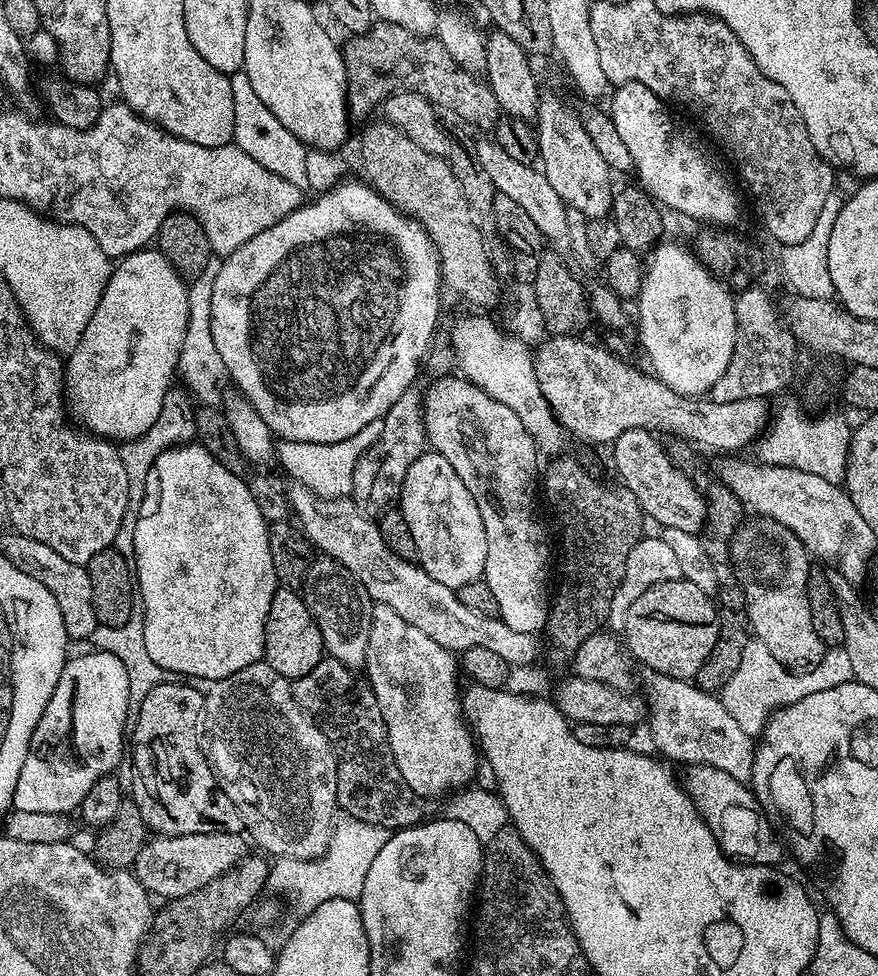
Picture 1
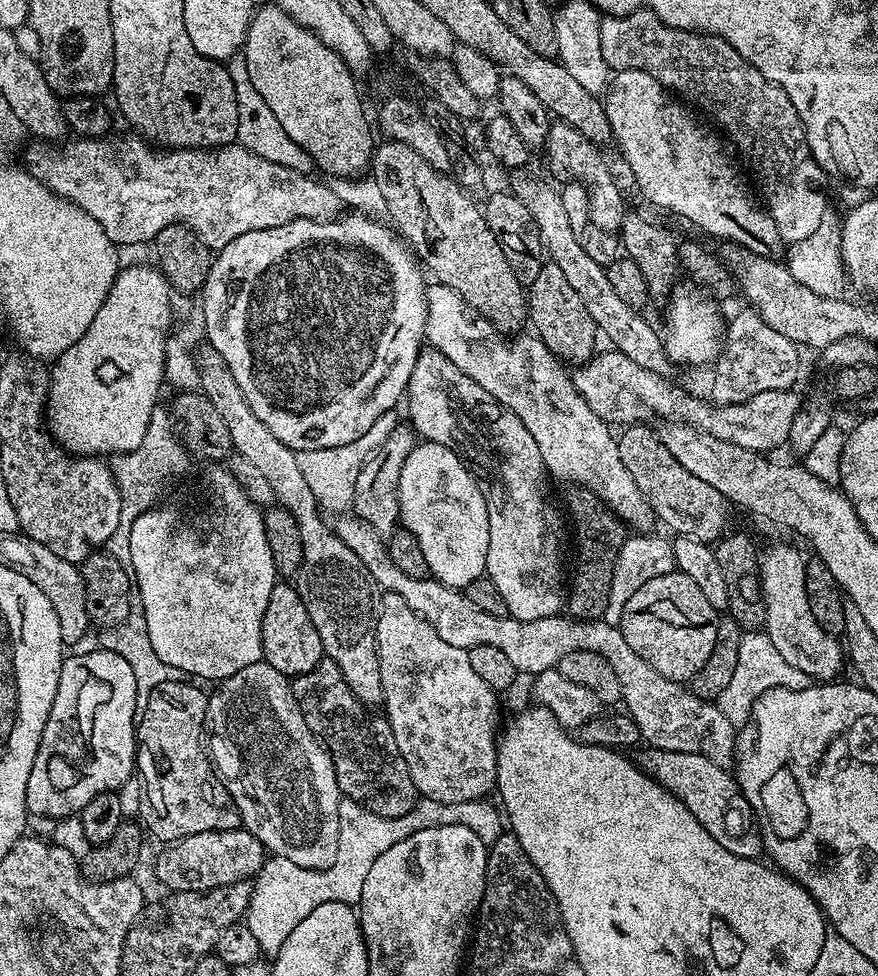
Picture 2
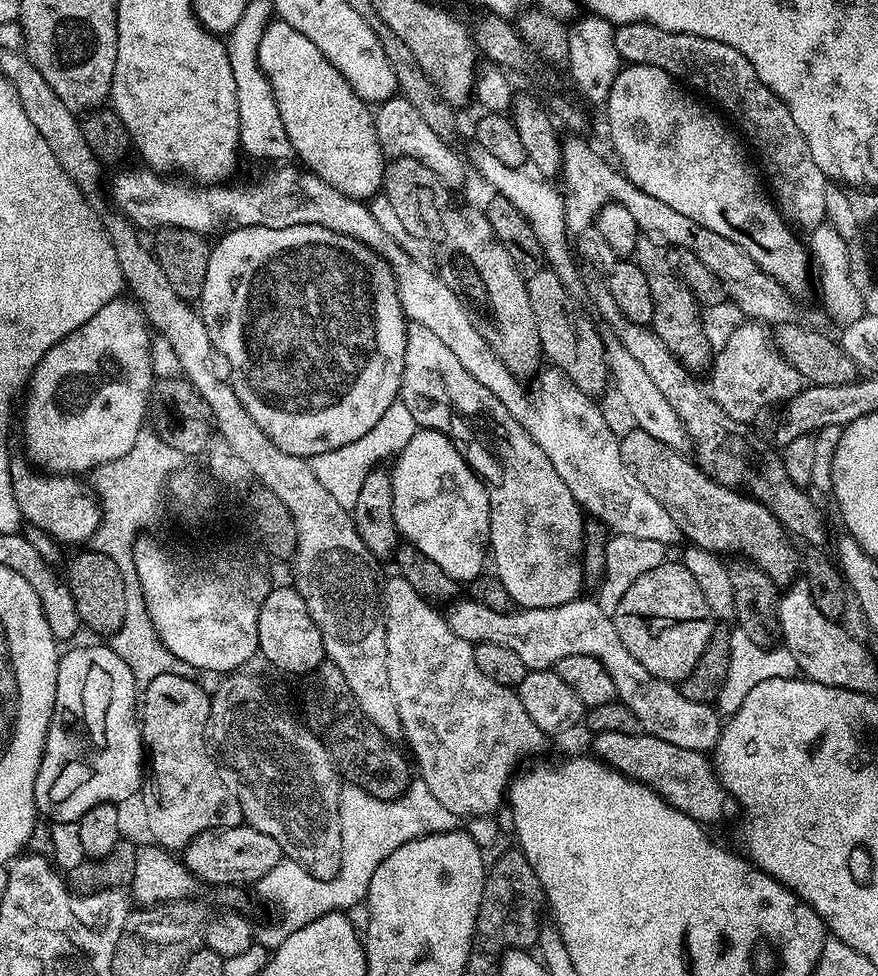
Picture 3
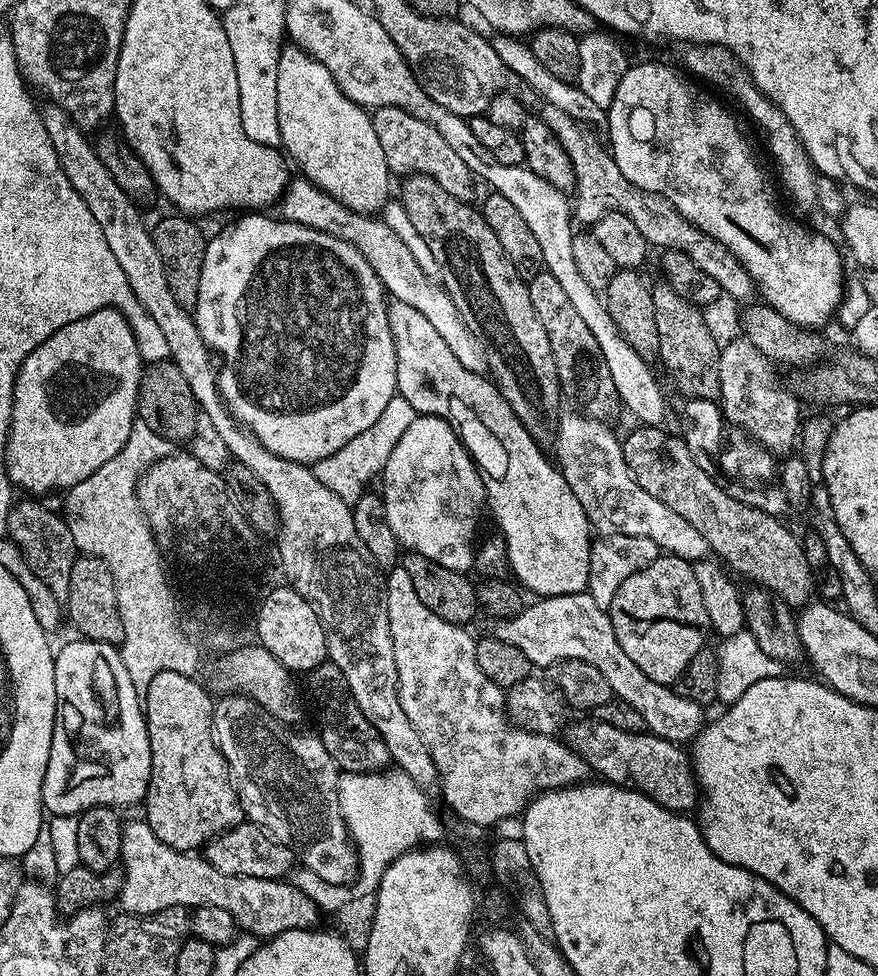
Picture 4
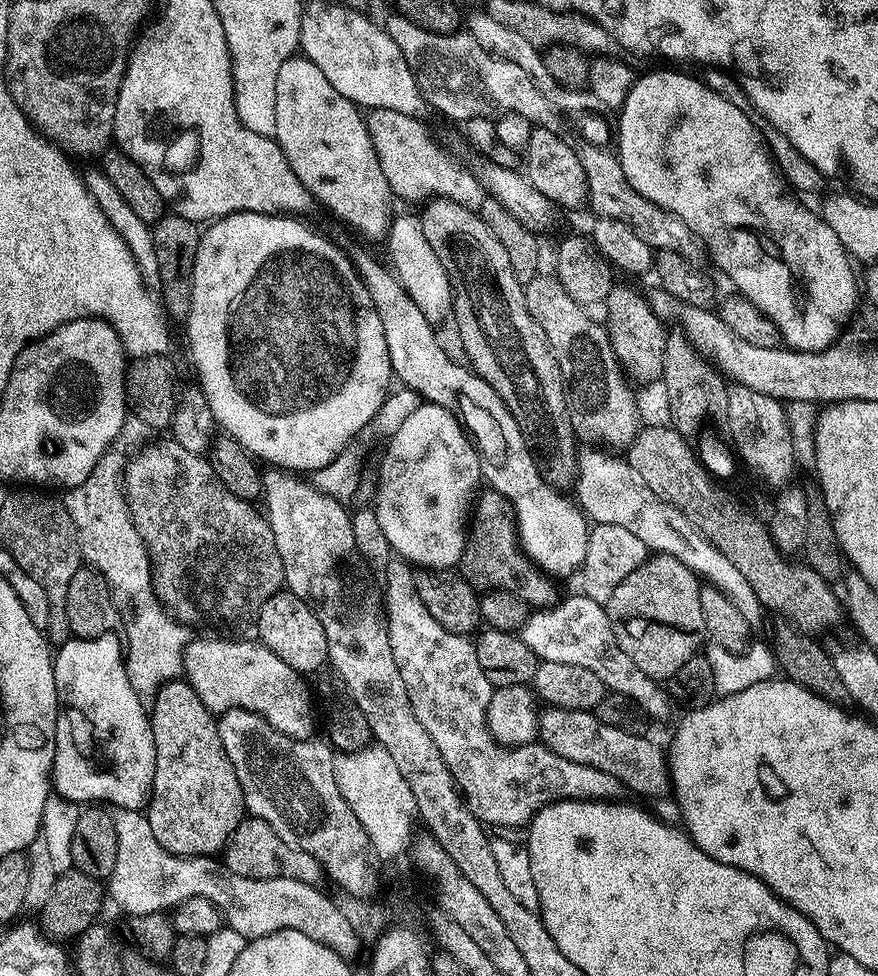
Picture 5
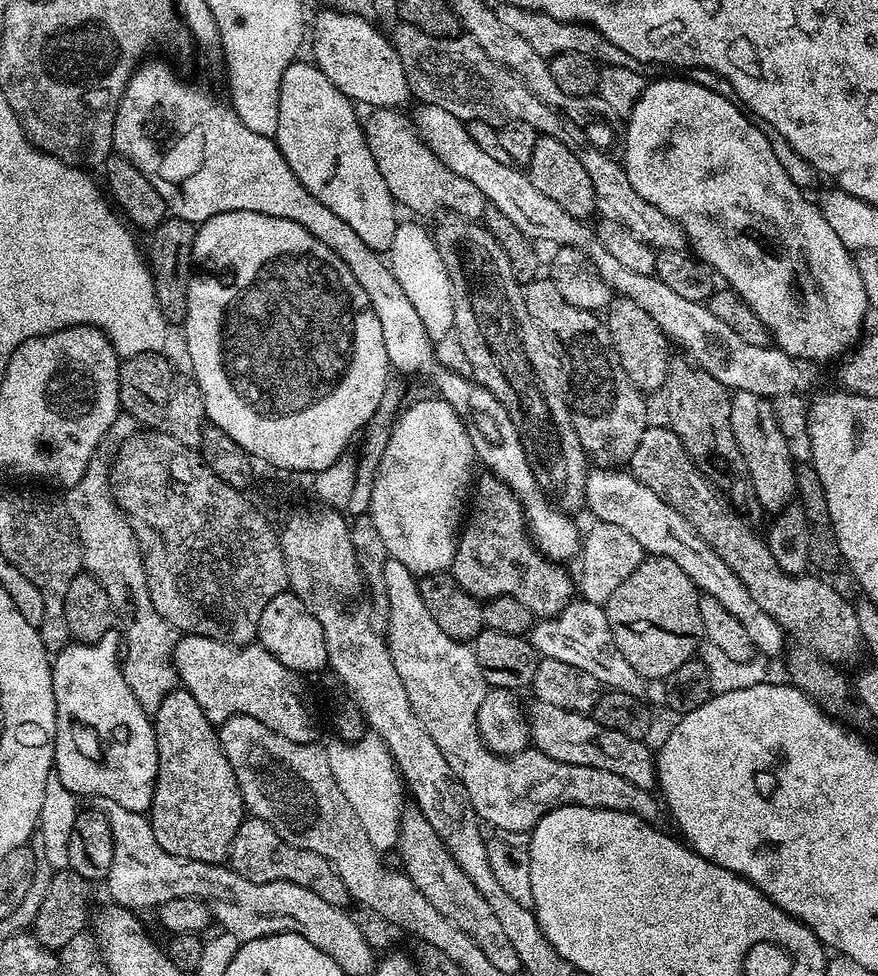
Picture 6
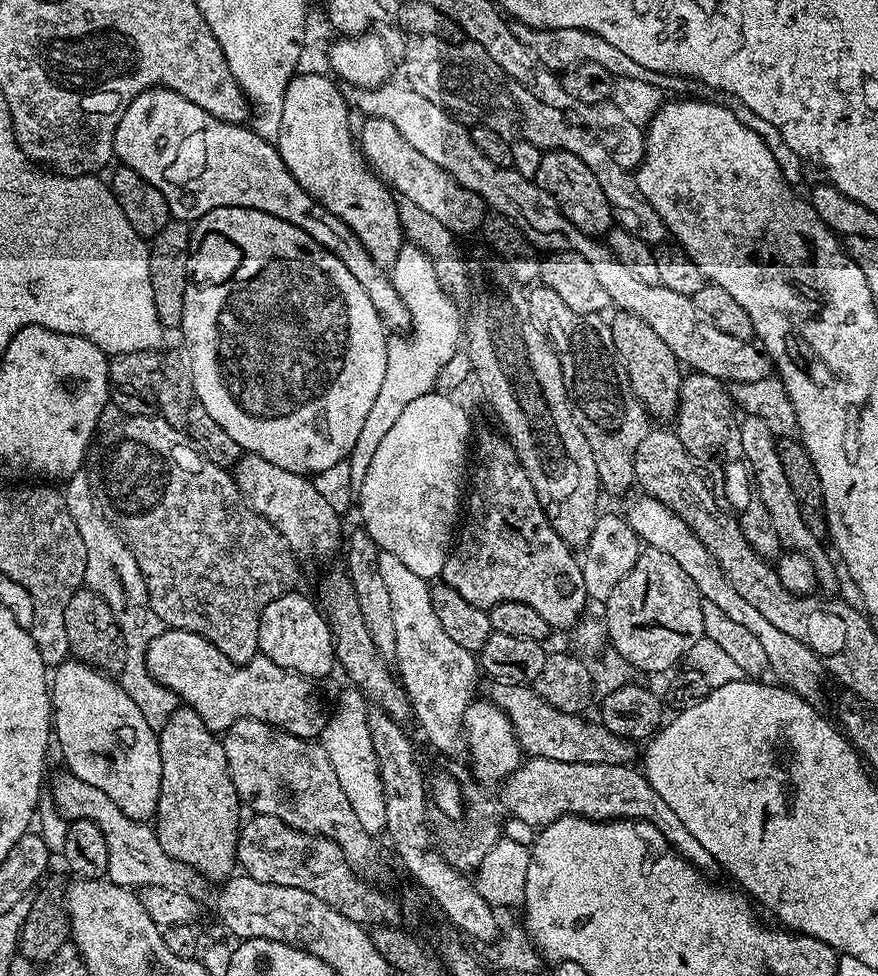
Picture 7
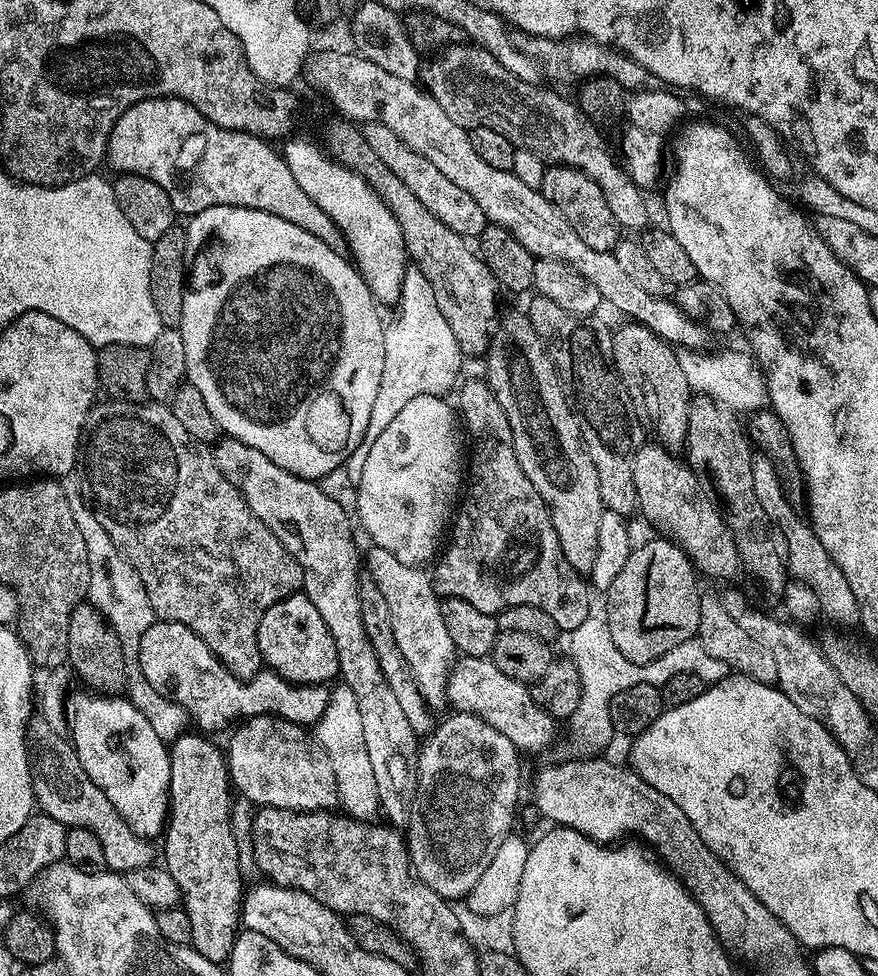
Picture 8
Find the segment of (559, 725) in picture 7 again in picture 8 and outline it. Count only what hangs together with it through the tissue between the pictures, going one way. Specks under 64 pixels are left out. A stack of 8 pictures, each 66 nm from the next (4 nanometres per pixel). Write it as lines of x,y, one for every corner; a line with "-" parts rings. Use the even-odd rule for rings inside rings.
460,656
457,659
448,679
448,703
455,711
469,712
490,722
498,734
506,734
506,738
514,742
516,751
521,754
544,752
556,740
556,717
534,702
529,685
506,678
506,674
494,666
491,658

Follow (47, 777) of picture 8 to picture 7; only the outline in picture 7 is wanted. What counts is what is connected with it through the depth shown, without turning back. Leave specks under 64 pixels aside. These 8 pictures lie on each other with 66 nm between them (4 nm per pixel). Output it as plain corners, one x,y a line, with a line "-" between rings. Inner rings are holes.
60,770
53,780
51,777
50,788
51,784
52,800
56,803
57,810
65,816
65,821
89,820
94,822
94,826
98,826
98,830
102,830
102,834
106,834
106,850
110,854
107,879
112,883
133,890
152,886
181,888
196,900
205,899
204,895
210,888
209,881
199,876
193,868
172,860
170,854
162,850
156,837
156,829
151,823
122,814
122,810
114,806
114,801
102,794
102,790
98,790
98,786
82,782
82,778
67,770

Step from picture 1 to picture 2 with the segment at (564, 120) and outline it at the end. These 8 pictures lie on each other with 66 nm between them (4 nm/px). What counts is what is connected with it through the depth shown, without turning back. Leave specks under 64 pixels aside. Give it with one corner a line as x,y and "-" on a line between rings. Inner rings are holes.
553,122
548,134
547,152
554,171
564,171
568,178
575,178
584,185
588,193
588,223
599,226
607,232
619,233
624,221
626,205
624,205
624,196
620,193
611,170
608,169
607,162
600,157
601,149
590,143
582,134
578,134
574,126

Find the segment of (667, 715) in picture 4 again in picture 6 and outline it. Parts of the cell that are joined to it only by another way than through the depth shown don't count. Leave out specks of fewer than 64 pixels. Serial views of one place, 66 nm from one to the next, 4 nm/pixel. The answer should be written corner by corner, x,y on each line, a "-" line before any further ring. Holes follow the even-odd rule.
583,598
573,599
557,616
533,623
530,639
541,657
570,662
570,666
578,666
578,670
594,674
594,678
598,678
605,689
624,691
637,697
645,695
646,681
638,674
638,670
634,670
634,666
630,666
630,662
626,662
622,650
618,650
618,642
610,630
607,611
601,605
591,604

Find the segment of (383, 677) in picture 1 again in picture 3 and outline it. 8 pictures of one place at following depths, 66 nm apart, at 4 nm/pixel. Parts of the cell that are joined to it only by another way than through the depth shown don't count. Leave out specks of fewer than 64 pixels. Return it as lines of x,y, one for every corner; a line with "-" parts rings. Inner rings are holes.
392,574
388,581
383,581
382,607
386,626
386,670
390,674
390,690
394,693
394,706
398,706
398,718
403,739
405,741
408,739
408,744
412,747
413,757
411,756
411,759
414,761
415,771
416,768
420,771
417,772
419,779
426,782
430,794
434,794
434,798
438,798
438,802
442,802
442,806
446,806
446,810
454,810
454,814
458,814
462,818
492,816
495,808
499,804
505,803
509,783
517,771
516,763
523,756
532,756
535,752
542,751
547,746
549,737
542,730
538,730
538,726
534,726
530,714
526,714
526,706
522,706
519,691
515,687
507,688
486,678
486,674
482,674
482,670
478,670
478,662
474,662
473,645
469,644
467,640
458,638
458,634
454,634
450,630
447,619
441,613
439,616
432,609
435,607
420,596
418,590
414,590
414,586
410,586
410,582
406,582
406,578
402,578
399,574

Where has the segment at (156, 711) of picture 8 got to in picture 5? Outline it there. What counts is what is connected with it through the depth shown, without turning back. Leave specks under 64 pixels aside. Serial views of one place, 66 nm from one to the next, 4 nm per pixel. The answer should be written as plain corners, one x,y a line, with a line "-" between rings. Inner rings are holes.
120,446
109,448
106,454
102,454
102,458
98,458
98,466
90,470
90,478
86,478
86,482
63,493
62,503
70,514
70,522
74,522
83,563
97,568
106,578
112,591
112,601
120,616
119,627
122,632
124,628
124,636
122,635
123,643
126,645
124,665
130,678
130,686
134,686
134,694
138,694
140,700
150,702
163,684
184,676
184,652
188,648
190,633
189,629
160,603
152,585
152,563
132,521
128,499
124,497
124,473
128,471
129,459
129,453
124,453

